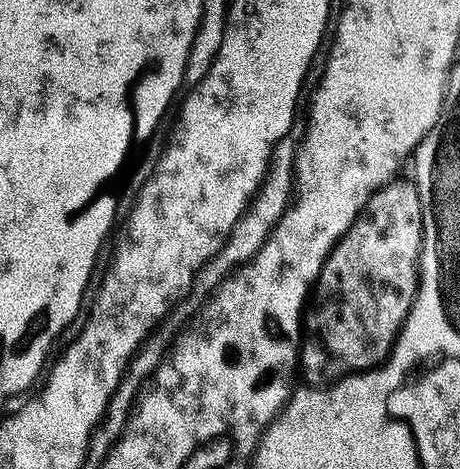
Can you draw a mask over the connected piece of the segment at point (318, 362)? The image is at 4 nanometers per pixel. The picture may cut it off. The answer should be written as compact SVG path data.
M397 178L387 184L382 190L378 190L370 198L370 202L354 222L354 226L336 244L336 248L324 264L320 272L320 279L314 285L314 302L309 303L306 308L306 315L302 321L302 343L300 346L299 367L309 385L331 386L346 376L354 376L362 372L371 372L373 368L381 367L391 357L392 349L396 346L396 340L400 337L400 331L404 329L404 323L416 305L416 295L420 292L420 255L424 249L424 215L422 214L422 198L416 185L415 179Z

